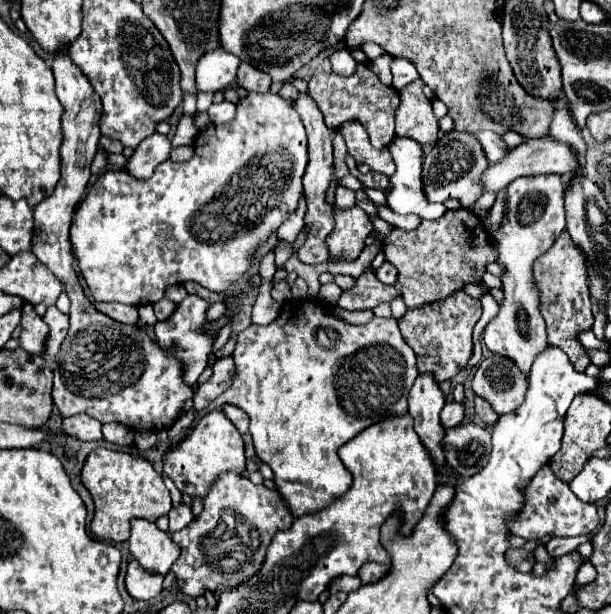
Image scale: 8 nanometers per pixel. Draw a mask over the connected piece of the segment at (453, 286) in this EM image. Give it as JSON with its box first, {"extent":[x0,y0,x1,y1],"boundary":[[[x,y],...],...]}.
{"extent":[383,210,493,308],"boundary":[[[449,210],[437,222],[421,222],[413,232],[393,230],[383,244],[385,258],[399,270],[399,290],[409,308],[449,298],[463,288],[465,282],[481,280],[485,266],[493,262],[493,246],[479,218],[467,210]]]}

